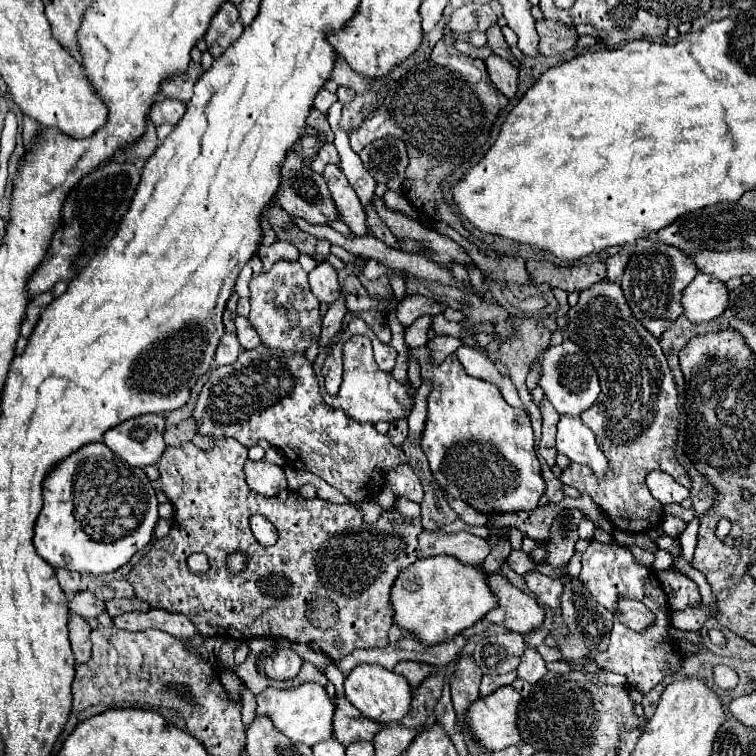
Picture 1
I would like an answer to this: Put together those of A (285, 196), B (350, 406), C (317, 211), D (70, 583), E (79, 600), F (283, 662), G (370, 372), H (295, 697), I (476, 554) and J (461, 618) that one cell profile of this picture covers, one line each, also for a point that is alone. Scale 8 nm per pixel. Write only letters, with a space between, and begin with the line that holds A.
A C
B G
D
E
F
H
I
J

